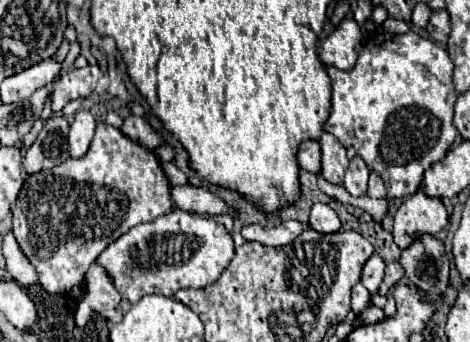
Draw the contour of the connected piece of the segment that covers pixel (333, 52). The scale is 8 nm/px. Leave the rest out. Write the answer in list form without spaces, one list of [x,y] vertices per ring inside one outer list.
[[[343,20],[337,30],[321,44],[319,58],[325,66],[339,70],[351,70],[357,62],[357,54],[363,48],[363,36],[355,20]]]

